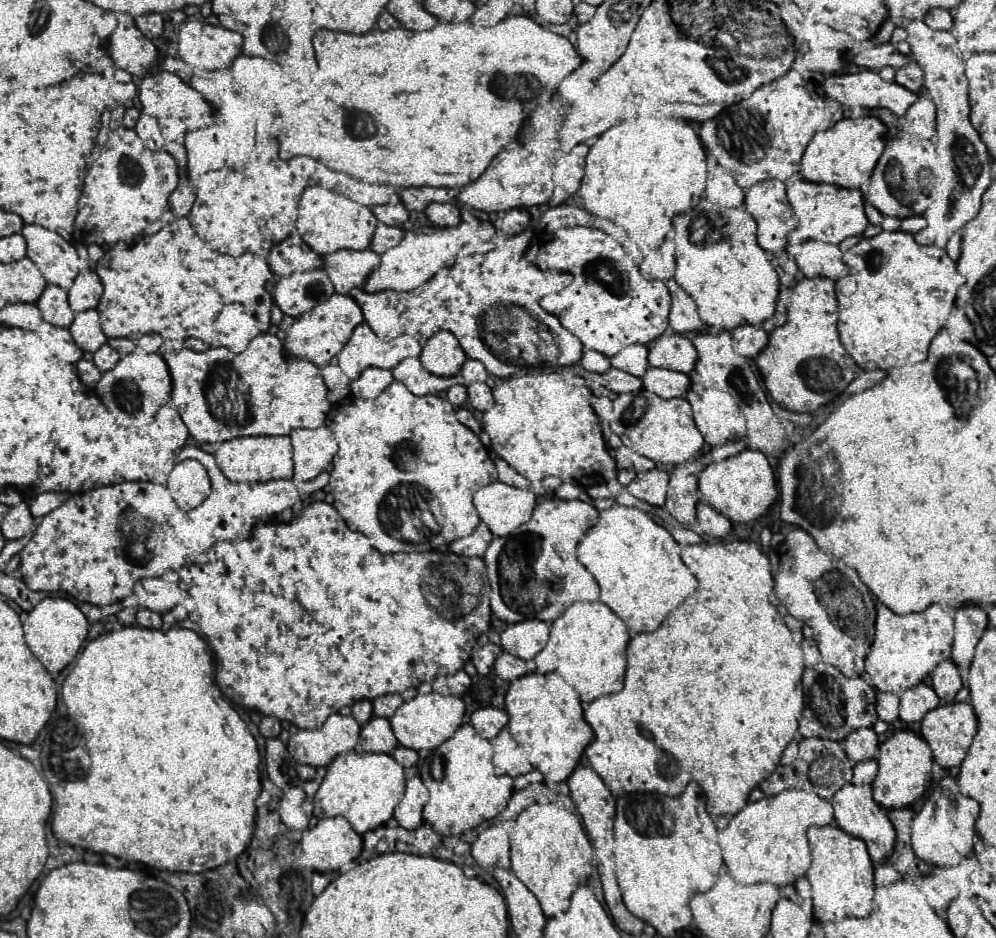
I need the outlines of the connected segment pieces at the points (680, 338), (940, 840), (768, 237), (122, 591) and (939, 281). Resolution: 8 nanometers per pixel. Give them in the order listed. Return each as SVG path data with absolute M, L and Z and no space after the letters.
M663 333L649 345L649 365L665 367L681 373L689 373L697 359L697 351L691 343L691 335Z
M943 777L931 795L931 799L921 807L913 819L911 847L915 855L931 865L957 865L971 849L975 841L975 821L979 817L979 803L965 797L953 777Z
M765 179L747 189L745 207L757 221L757 241L765 251L785 249L789 233L795 229L795 213L785 199L785 183Z
M185 445L175 453L175 461L195 459L209 471L211 477L211 493L203 505L183 511L177 507L175 499L165 485L155 481L123 481L117 485L95 487L85 493L71 495L61 507L41 517L35 537L23 549L21 573L25 563L25 583L33 591L63 591L79 601L89 601L95 605L117 603L129 595L133 595L133 585L145 577L161 577L165 571L175 569L181 571L191 563L207 563L217 561L215 551L209 547L209 535L217 535L219 539L235 541L245 527L243 509L239 503L239 483L227 479L217 465L215 457L203 451L199 445Z
M881 231L869 239L861 239L855 247L851 247L849 251L845 251L843 255L843 261L845 265L849 267L847 269L847 275L838 279L835 283L836 298L839 301L839 321L837 321L837 329L839 329L839 339L841 343L845 345L847 349L847 355L861 367L861 369L893 369L897 363L917 363L917 361L923 361L927 357L927 349L933 341L933 337L937 335L939 329L945 327L947 323L947 317L951 313L951 309L955 307L955 293L957 293L957 287L965 283L965 275L961 275L957 271L957 263L947 255L947 249L939 249L937 245L919 245L915 243L913 235L911 233L905 233L905 231L895 231L895 233L889 233L889 231Z

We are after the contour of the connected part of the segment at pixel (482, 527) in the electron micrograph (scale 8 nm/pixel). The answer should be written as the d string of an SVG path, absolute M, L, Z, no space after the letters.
M479 523L477 529L471 535L453 541L449 545L449 551L465 555L465 557L483 557L483 553L487 551L491 539L493 539L493 533L487 529L485 523Z

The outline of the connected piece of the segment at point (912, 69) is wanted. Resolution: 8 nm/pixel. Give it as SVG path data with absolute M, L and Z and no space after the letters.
M909 61L907 65L903 67L897 67L895 69L897 75L895 75L895 81L911 91L917 91L921 85L923 85L923 71L921 67L915 63L915 61Z

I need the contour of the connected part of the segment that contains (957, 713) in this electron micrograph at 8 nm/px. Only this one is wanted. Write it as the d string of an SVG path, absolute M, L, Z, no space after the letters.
M967 701L963 703L947 703L947 705L939 705L935 709L931 709L923 723L921 723L921 737L931 745L931 751L933 751L933 759L945 767L945 769L951 769L951 767L959 767L973 743L973 737L975 737L975 731L977 731L977 721L975 721L975 715L973 715L973 707Z

